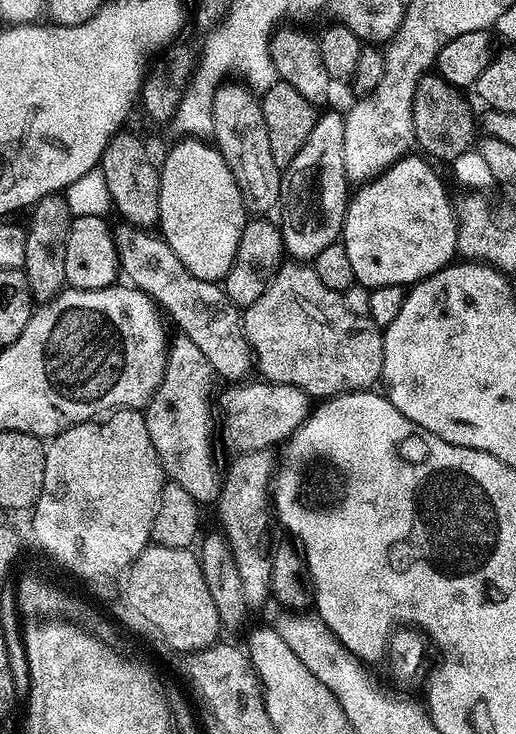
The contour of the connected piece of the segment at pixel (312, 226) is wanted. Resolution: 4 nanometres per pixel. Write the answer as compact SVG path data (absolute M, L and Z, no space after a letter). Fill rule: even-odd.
M321 111L314 122L314 130L306 137L306 146L294 154L294 162L282 176L282 209L284 221L278 227L284 235L285 253L293 261L311 262L326 250L326 246L337 243L344 231L344 215L348 213L350 181L345 173L342 158L344 141L344 117L341 112Z

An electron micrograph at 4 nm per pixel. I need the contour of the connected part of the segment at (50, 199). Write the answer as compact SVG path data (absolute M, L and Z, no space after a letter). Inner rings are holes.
M52 193L34 204L26 222L26 262L22 271L30 282L32 299L47 302L66 288L66 241L74 219L65 195Z

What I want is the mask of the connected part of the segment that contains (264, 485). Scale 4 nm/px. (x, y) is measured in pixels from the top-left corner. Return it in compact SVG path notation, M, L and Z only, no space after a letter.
M269 449L254 450L253 452L241 452L235 457L233 462L222 476L220 485L220 524L222 535L232 547L234 562L238 564L238 574L242 576L242 586L248 599L249 605L256 606L265 599L269 599L272 591L272 520L274 524L274 508L270 503L270 489L274 484L274 473L278 468L278 460L272 457L273 453Z

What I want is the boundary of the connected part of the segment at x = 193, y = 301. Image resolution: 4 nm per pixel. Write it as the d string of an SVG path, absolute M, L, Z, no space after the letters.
M120 222L115 225L114 235L120 270L125 277L128 275L132 279L129 280L131 287L141 288L151 300L156 301L167 319L171 323L173 320L180 327L179 331L190 338L202 354L206 354L206 362L210 362L213 373L219 379L221 376L228 380L224 382L247 381L248 371L254 368L252 348L244 337L241 309L232 304L223 287L210 280L194 278L194 274L182 266L178 254L174 254L167 242L151 231Z

